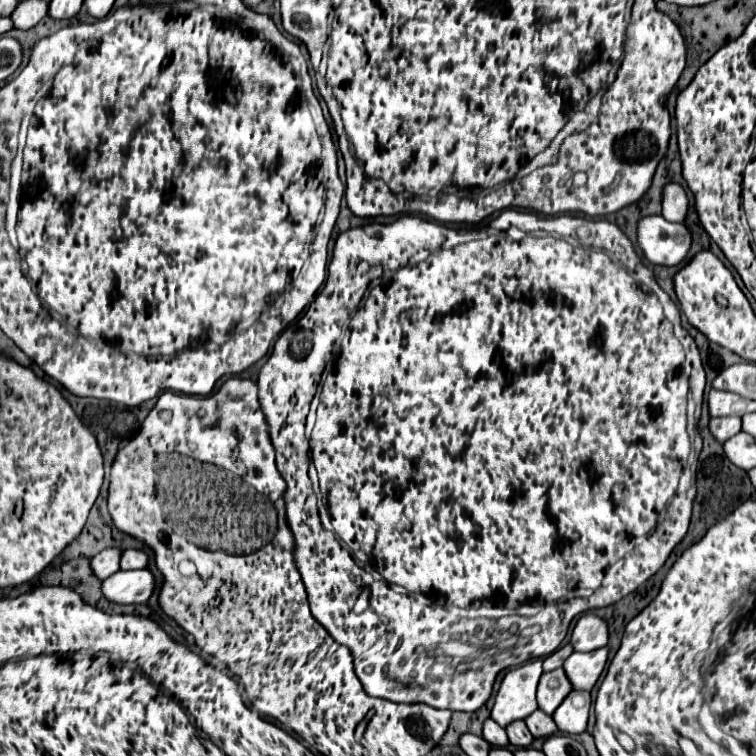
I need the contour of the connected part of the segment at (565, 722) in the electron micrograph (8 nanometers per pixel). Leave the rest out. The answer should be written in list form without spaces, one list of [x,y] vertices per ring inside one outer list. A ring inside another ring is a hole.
[[[570,691],[566,699],[560,703],[560,707],[552,713],[552,719],[556,721],[560,731],[578,735],[586,729],[590,705],[592,701],[588,691]]]

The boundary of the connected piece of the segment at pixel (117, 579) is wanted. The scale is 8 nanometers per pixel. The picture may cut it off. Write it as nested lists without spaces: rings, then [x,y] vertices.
[[[146,569],[116,571],[102,583],[102,593],[110,603],[138,605],[146,603],[154,589],[154,577]]]

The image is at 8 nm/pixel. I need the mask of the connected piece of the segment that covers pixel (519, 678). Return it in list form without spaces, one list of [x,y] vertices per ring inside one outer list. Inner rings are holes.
[[[530,659],[528,663],[506,669],[498,691],[494,693],[490,719],[504,727],[512,719],[524,719],[536,711],[536,683],[540,675],[542,659]]]

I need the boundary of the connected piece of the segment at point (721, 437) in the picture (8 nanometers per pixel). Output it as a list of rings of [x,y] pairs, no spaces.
[[[718,417],[718,419],[710,419],[710,433],[714,435],[716,441],[724,443],[726,439],[730,439],[732,435],[736,435],[740,431],[740,417]]]

